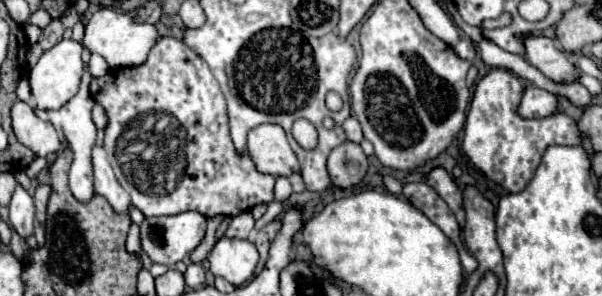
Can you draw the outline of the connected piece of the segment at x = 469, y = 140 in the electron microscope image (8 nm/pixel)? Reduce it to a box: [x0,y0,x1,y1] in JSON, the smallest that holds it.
[462,70,580,192]

